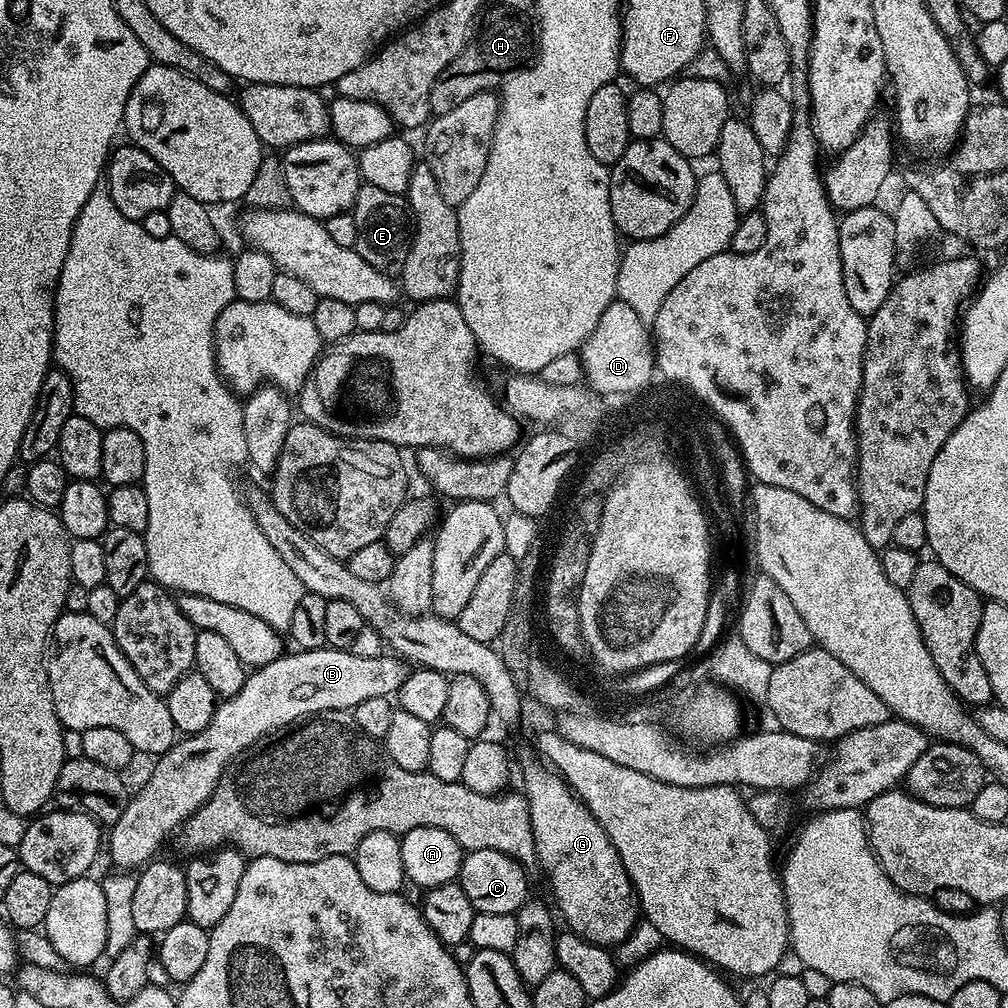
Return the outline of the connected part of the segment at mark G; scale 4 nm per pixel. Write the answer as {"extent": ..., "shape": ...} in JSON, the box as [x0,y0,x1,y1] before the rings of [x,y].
{"extent":[522,763,642,946],"shape":[[[535,763],[524,768],[522,794],[528,799],[536,859],[539,867],[542,866],[548,871],[548,884],[552,887],[553,898],[556,899],[555,911],[562,920],[564,915],[564,920],[568,923],[565,925],[571,931],[577,932],[582,939],[601,946],[620,944],[636,929],[642,916],[640,902],[636,899],[636,892],[626,874],[626,866],[622,866],[622,858],[618,858],[618,850],[614,850],[614,842],[610,842],[606,830],[602,830],[594,814],[590,814],[590,810],[561,778],[560,773],[547,763]]]}

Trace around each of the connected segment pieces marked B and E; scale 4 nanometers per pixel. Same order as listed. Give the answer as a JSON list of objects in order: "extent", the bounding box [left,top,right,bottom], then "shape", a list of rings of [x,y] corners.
[{"extent":[106,646,410,870],"shape":[[[327,646],[290,652],[281,654],[274,662],[249,671],[245,675],[242,690],[217,703],[214,718],[210,718],[206,730],[193,732],[177,739],[170,751],[163,752],[153,763],[156,765],[153,766],[148,781],[137,792],[135,789],[131,793],[126,810],[122,810],[122,818],[118,818],[118,822],[111,825],[109,832],[112,833],[109,836],[107,833],[106,852],[112,855],[117,869],[136,870],[149,863],[159,853],[156,851],[167,842],[168,835],[171,832],[179,833],[184,823],[214,794],[218,782],[233,761],[243,757],[253,746],[303,720],[305,716],[313,716],[319,712],[347,712],[366,702],[366,698],[395,697],[396,691],[400,689],[402,682],[406,682],[410,671],[409,665],[395,654],[385,654],[378,658],[362,658],[349,649]]]},{"extent":[350,183,416,278],"shape":[[[361,183],[350,211],[354,226],[358,226],[355,247],[358,255],[366,258],[366,262],[370,262],[374,270],[393,278],[399,277],[402,266],[406,266],[406,254],[410,254],[410,246],[416,233],[416,220],[408,205],[407,195],[390,194],[379,186]]]}]

